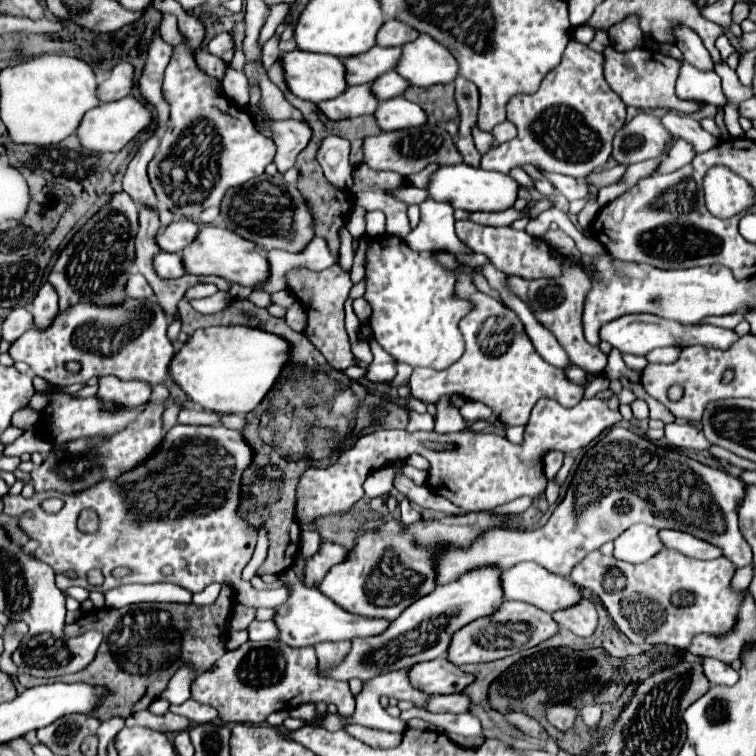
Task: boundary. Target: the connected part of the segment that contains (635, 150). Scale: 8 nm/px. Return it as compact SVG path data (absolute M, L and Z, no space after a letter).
M638 112L624 128L614 136L612 158L618 164L636 164L648 158L664 154L668 130L660 120L648 112Z

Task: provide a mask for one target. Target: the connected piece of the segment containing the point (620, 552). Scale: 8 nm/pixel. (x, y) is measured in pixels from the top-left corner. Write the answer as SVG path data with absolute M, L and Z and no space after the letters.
M634 524L614 540L614 556L632 564L646 562L664 548L658 532L648 524Z

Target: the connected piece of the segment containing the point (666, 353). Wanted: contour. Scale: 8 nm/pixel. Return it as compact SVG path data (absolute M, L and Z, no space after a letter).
M677 346L656 348L647 354L646 359L649 363L672 363L678 359L681 348Z

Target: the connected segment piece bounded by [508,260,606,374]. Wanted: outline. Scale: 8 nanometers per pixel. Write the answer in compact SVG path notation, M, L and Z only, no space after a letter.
M566 260L564 264L564 274L558 276L558 278L540 278L540 280L524 280L524 278L514 278L510 276L508 278L510 282L510 288L516 296L520 296L522 300L528 302L528 306L532 308L534 316L548 328L556 334L558 342L562 344L562 348L566 350L566 354L570 356L570 360L580 366L582 370L586 372L594 372L594 374L602 374L604 368L606 368L606 354L596 348L596 346L590 346L584 338L584 328L582 328L582 310L584 310L584 302L586 302L586 294L588 290L592 288L590 284L590 278L584 274L584 270Z

